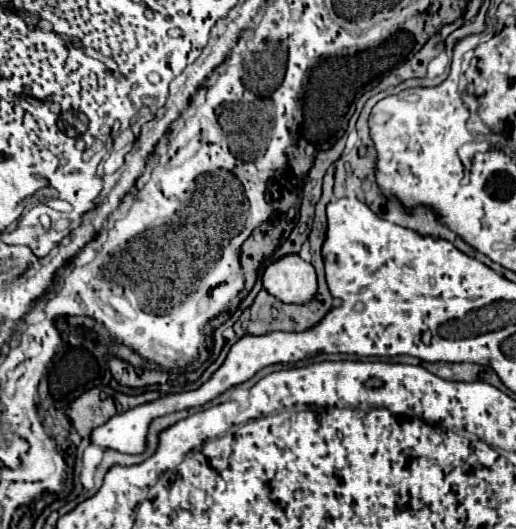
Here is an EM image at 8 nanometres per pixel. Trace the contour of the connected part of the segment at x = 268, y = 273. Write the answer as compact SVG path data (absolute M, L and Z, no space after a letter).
M297 253L285 255L265 267L263 287L283 303L309 303L317 291L315 269Z

